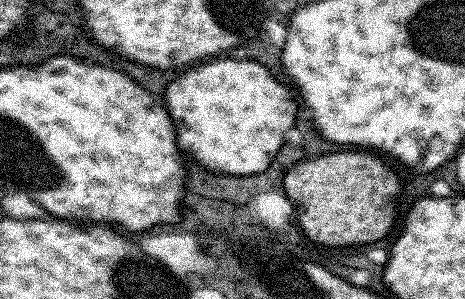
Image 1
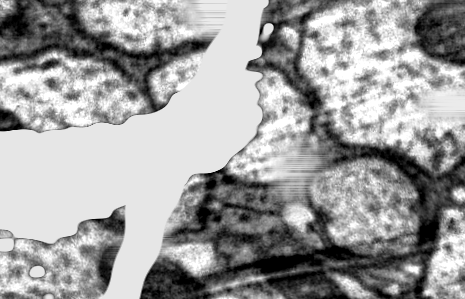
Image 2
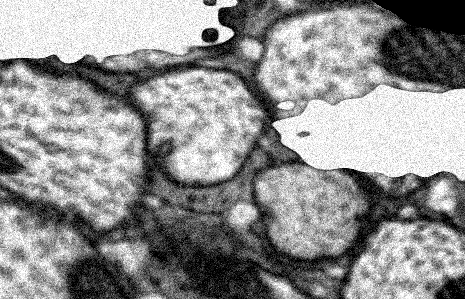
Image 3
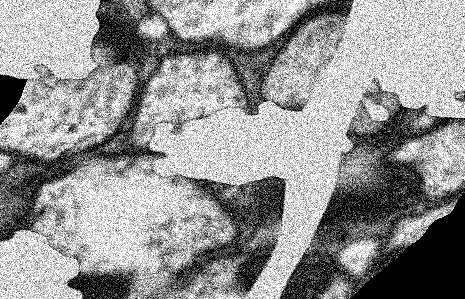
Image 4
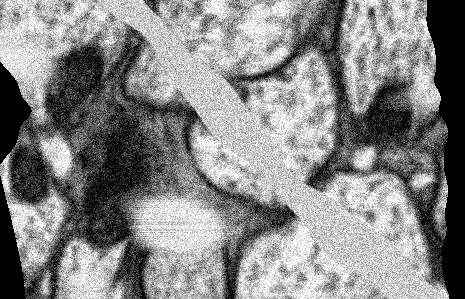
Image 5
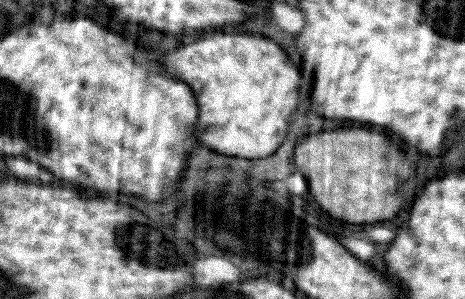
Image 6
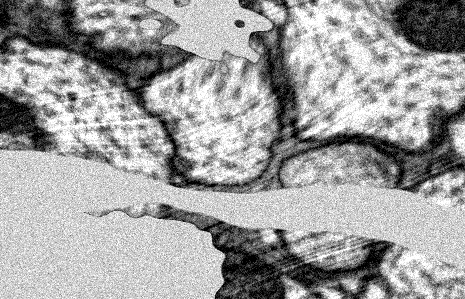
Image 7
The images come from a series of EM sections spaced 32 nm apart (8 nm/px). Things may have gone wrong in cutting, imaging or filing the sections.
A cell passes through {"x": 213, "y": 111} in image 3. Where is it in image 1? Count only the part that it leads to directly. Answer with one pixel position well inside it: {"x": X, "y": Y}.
{"x": 232, "y": 116}

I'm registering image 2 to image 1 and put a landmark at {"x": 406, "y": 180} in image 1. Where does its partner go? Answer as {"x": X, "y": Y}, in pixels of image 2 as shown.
{"x": 426, "y": 186}

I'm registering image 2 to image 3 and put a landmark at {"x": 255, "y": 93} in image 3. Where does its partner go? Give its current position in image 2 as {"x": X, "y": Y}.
{"x": 297, "y": 87}

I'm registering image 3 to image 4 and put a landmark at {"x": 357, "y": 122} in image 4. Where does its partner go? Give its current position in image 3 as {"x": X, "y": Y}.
{"x": 276, "y": 223}

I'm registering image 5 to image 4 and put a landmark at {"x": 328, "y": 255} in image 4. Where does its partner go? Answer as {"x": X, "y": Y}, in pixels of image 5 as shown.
{"x": 72, "y": 134}

